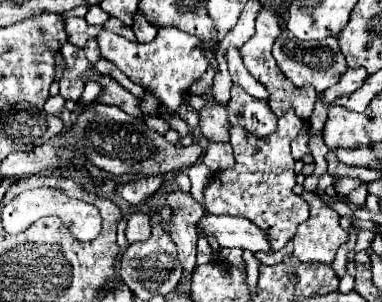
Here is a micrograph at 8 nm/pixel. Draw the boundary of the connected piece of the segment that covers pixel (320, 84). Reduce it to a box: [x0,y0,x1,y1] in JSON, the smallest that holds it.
[273,26,347,92]

